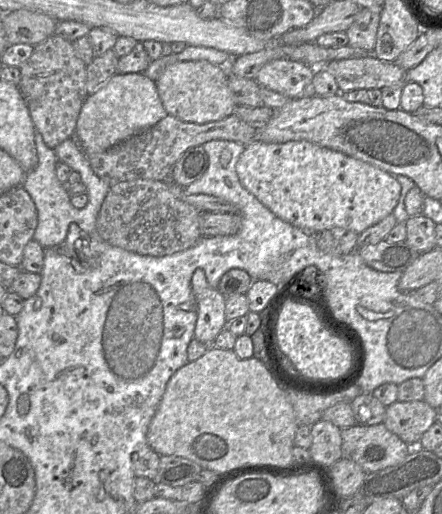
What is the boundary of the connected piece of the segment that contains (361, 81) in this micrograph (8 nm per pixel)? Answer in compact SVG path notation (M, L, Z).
M375 55L334 60L324 68L334 76L341 92L403 85L407 72L396 62L380 60Z

